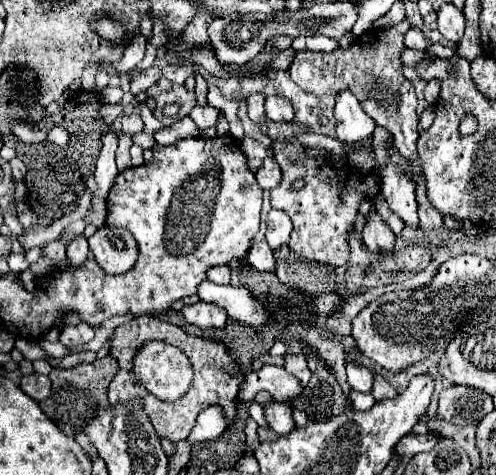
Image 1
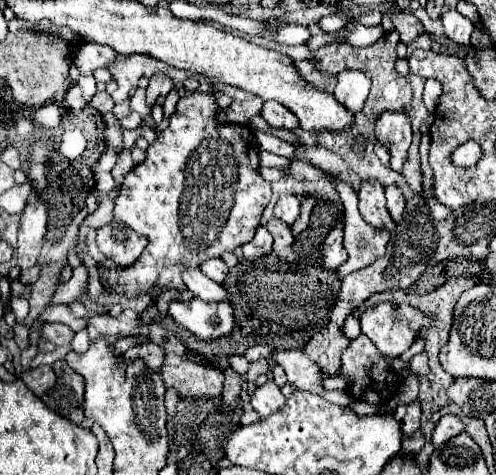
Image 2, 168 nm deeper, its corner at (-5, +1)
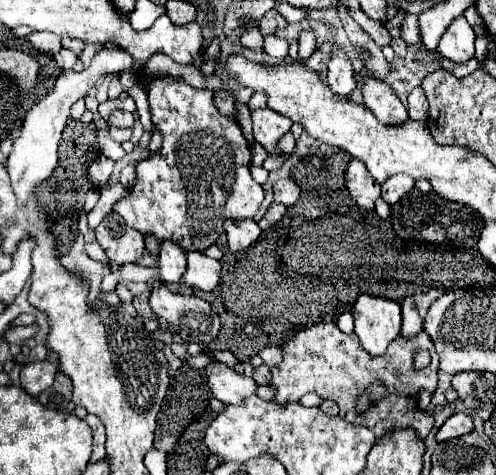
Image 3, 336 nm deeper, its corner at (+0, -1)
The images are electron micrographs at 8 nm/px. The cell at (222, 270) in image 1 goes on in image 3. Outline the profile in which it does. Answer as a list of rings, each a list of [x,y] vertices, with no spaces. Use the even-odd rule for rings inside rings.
[[[189,252],[187,254],[187,274],[185,274],[185,284],[191,288],[199,288],[199,290],[213,290],[219,282],[221,276],[221,264],[213,258],[207,258],[205,254],[199,252]]]

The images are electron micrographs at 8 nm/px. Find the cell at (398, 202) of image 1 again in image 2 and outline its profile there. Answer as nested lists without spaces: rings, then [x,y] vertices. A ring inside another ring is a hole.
[[[386,110],[386,114],[380,114],[376,120],[376,138],[390,148],[392,154],[390,168],[402,172],[402,166],[408,158],[408,148],[412,144],[410,116],[404,110],[400,112]]]

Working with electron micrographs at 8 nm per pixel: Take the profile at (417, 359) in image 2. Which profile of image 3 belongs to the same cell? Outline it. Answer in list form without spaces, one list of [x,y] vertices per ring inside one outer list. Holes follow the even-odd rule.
[[[321,322],[297,332],[281,348],[283,348],[283,362],[273,368],[273,380],[271,380],[271,384],[275,384],[277,388],[275,400],[279,404],[287,404],[289,400],[299,400],[307,392],[317,392],[321,398],[339,404],[343,420],[367,426],[369,430],[373,430],[377,438],[387,436],[397,428],[411,428],[417,432],[421,440],[425,440],[425,436],[433,428],[433,416],[417,410],[419,390],[425,388],[429,392],[435,392],[437,388],[439,358],[435,354],[433,342],[427,332],[421,332],[413,340],[405,340],[403,336],[399,336],[397,340],[393,340],[393,344],[389,344],[385,356],[371,356],[361,348],[355,334],[341,332],[333,322],[331,324]],[[419,348],[431,354],[431,364],[423,370],[413,368],[413,356],[415,350]],[[375,380],[379,380],[387,388],[387,396],[383,396],[379,402],[373,402],[365,412],[359,412],[357,400]]]

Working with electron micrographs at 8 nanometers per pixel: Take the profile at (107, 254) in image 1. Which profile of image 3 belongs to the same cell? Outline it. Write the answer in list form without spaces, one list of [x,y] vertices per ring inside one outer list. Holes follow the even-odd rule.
[[[115,214],[103,218],[103,222],[95,228],[95,236],[109,262],[117,266],[137,262],[145,252],[145,236],[129,228],[121,216]]]

